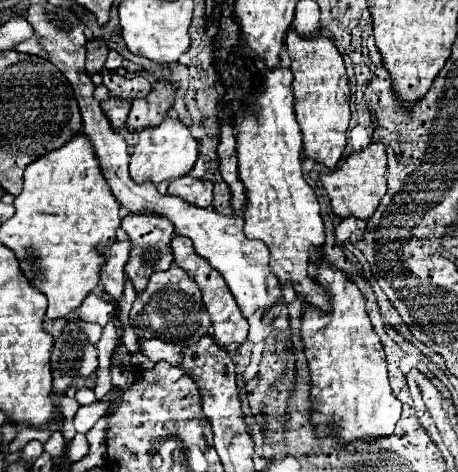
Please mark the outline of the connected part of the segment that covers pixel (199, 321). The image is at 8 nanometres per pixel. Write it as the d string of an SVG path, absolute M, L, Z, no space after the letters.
M171 265L167 271L157 271L151 275L147 287L137 293L131 309L131 325L141 337L159 337L163 341L173 341L177 345L193 345L201 335L209 331L209 315L201 301L199 287L189 279L189 275Z

